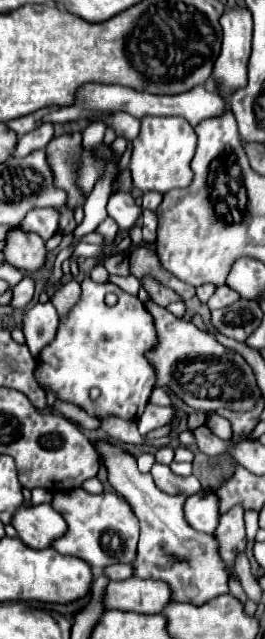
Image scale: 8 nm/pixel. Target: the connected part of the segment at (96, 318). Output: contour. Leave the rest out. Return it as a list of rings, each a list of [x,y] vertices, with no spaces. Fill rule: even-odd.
[[[85,279],[81,283],[81,287],[83,287],[83,293],[81,293],[79,303],[69,311],[69,317],[59,321],[55,339],[41,351],[41,355],[37,359],[35,377],[41,387],[55,391],[57,399],[71,401],[71,403],[79,405],[81,409],[85,409],[93,417],[119,415],[121,419],[137,421],[149,403],[149,395],[155,385],[155,373],[145,359],[145,353],[157,343],[153,317],[149,315],[145,305],[135,295],[123,293],[123,289],[119,289],[113,283],[101,285],[101,283],[95,283],[93,279]],[[109,293],[117,295],[115,305],[105,303],[105,297]],[[93,387],[97,387],[101,391],[101,397],[97,401],[83,401],[83,391],[91,391]]]

